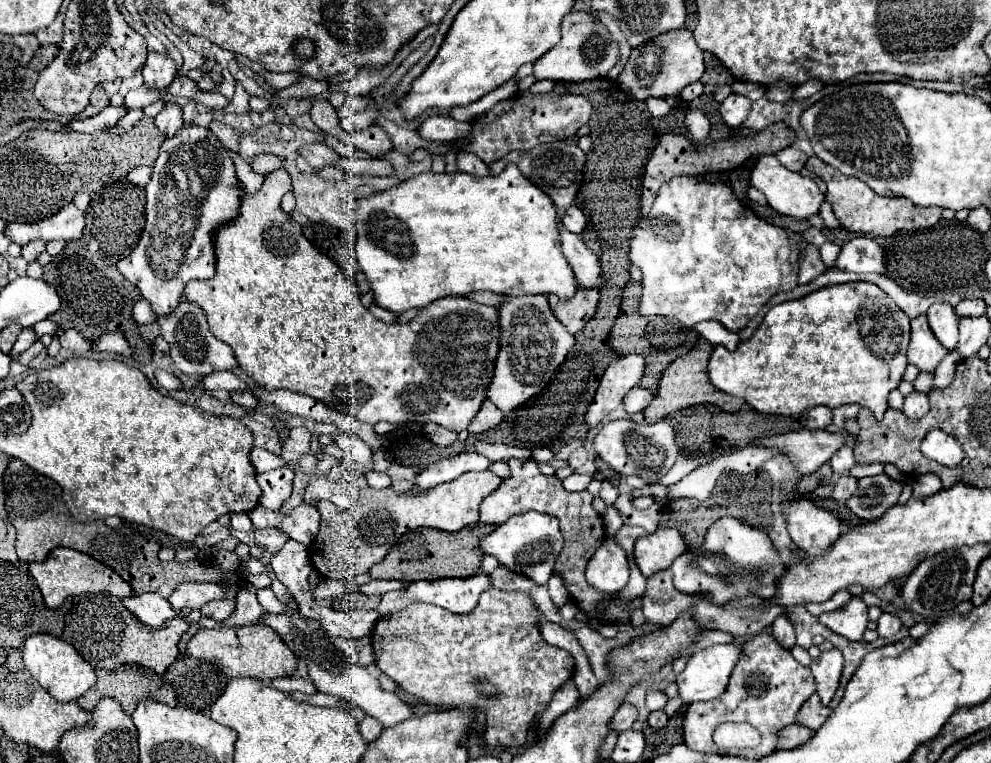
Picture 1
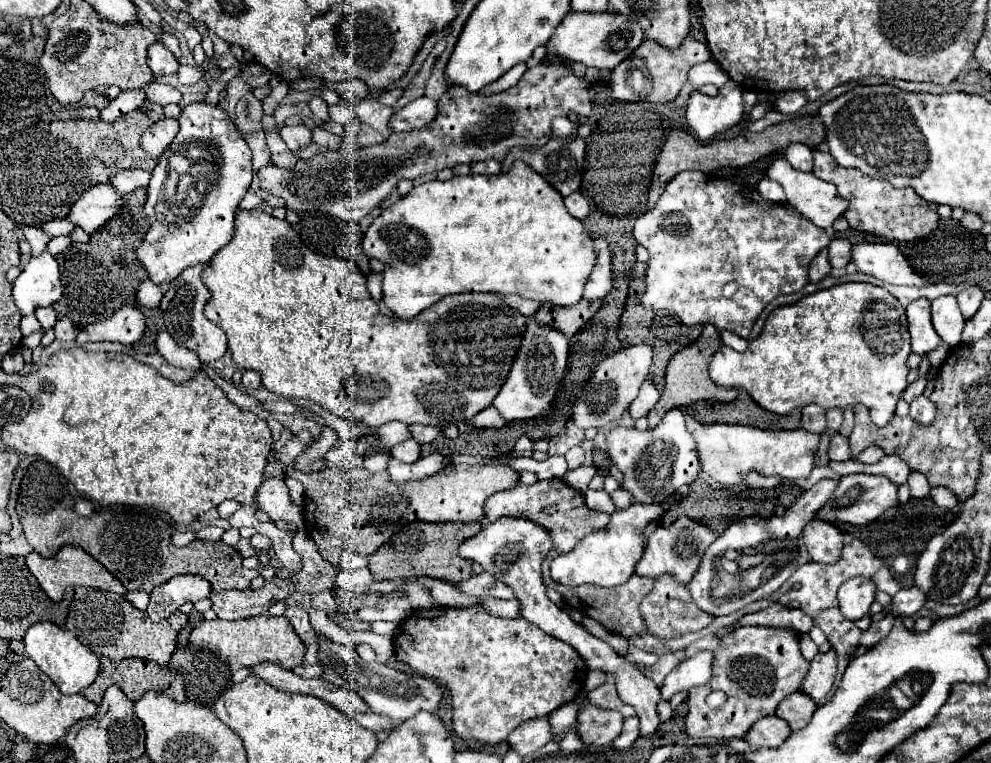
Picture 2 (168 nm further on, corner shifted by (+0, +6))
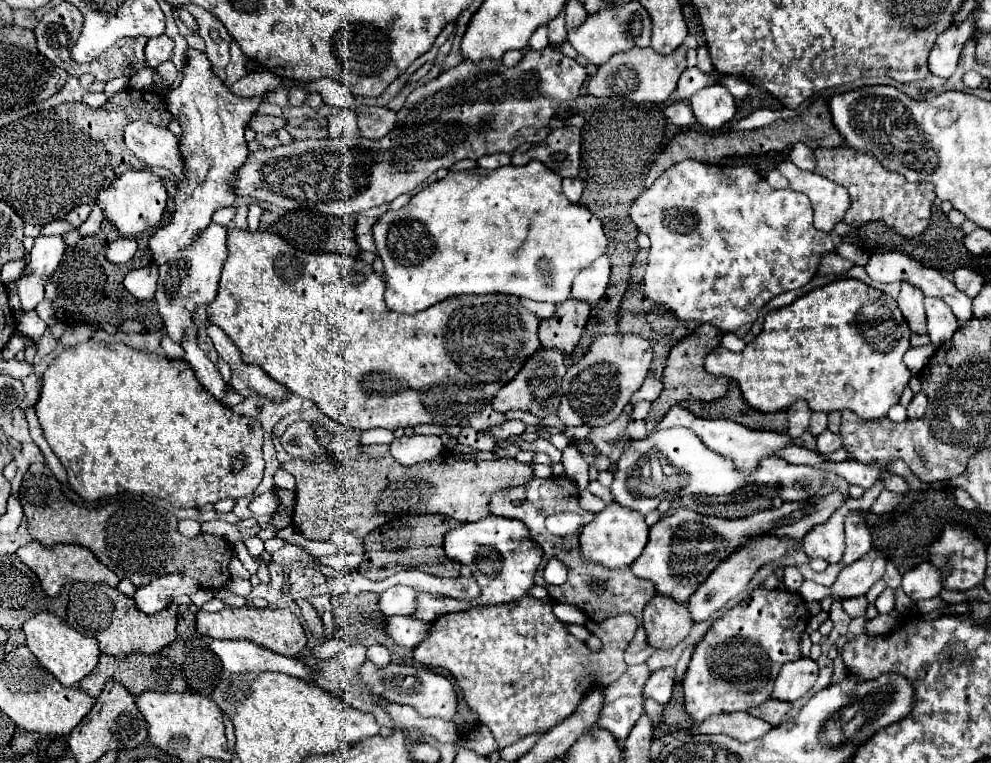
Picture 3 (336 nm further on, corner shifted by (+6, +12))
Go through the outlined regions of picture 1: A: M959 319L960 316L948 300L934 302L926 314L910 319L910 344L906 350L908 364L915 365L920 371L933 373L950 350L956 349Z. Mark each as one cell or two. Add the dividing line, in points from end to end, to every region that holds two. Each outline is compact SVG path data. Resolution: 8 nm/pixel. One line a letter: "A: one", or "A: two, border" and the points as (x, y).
A: two, border (926, 314), (926, 320), (932, 334), (949, 350)

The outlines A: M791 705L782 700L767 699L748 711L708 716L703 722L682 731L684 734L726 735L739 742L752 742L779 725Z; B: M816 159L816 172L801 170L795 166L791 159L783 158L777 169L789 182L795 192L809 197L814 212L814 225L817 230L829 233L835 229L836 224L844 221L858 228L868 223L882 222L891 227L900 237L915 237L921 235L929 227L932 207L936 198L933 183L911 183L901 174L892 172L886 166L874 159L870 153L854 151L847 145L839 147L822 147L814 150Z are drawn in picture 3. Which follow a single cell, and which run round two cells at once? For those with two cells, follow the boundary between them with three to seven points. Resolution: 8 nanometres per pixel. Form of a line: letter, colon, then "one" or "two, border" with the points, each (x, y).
A: two, border (746, 713), (760, 717), (772, 726)
B: two, border (815, 172), (842, 185), (848, 192), (851, 201), (848, 210), (844, 214), (844, 220)

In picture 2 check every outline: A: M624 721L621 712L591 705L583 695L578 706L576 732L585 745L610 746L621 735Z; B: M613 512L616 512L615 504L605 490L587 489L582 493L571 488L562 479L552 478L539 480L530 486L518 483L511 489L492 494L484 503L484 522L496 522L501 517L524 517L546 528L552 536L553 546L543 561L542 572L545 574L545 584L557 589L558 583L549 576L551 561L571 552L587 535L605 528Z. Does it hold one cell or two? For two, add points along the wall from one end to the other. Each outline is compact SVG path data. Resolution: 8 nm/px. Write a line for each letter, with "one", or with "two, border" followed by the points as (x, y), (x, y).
A: one
B: two, border (584, 493), (584, 501), (591, 508), (610, 515)

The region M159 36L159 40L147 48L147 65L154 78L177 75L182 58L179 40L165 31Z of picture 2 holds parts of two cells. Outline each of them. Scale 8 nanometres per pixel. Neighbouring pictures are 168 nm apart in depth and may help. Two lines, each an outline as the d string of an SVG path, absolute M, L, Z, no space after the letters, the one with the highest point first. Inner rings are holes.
M165 31L160 33L159 36L159 40L161 41L161 43L163 43L164 46L168 48L168 50L171 50L172 54L175 55L177 61L180 62L182 53L181 48L179 48L179 40L172 34L166 33Z
M158 40L147 48L147 65L153 71L154 78L161 78L177 75L180 63L171 50Z

